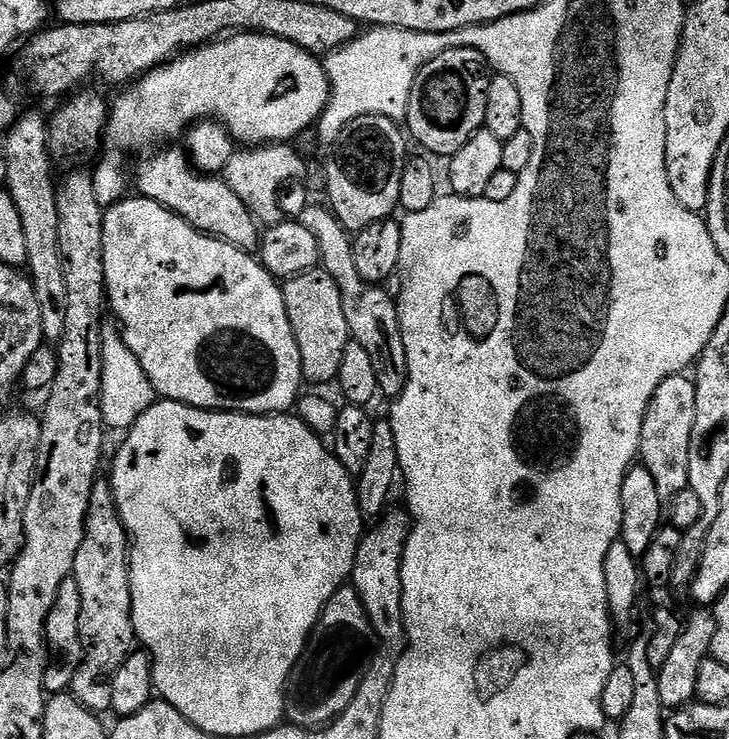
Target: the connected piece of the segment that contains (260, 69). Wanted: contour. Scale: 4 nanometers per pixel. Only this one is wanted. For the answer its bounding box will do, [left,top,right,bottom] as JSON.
[106,32,328,152]

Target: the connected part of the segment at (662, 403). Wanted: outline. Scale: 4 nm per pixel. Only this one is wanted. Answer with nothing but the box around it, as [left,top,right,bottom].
[639,374,697,502]

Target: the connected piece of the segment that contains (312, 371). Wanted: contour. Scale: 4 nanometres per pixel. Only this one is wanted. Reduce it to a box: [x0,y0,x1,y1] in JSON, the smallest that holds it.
[283,270,350,384]

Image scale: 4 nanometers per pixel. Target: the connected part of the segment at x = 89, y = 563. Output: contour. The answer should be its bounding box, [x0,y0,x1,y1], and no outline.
[70,482,138,714]

